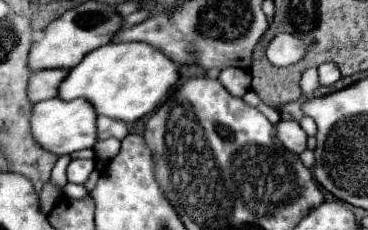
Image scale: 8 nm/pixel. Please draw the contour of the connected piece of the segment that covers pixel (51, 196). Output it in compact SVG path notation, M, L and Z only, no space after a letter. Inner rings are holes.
M48 182L48 184L42 188L42 192L40 192L40 210L42 210L44 214L48 214L48 212L52 210L52 206L54 206L54 202L56 202L58 196L60 196L60 192L54 190L54 186Z

